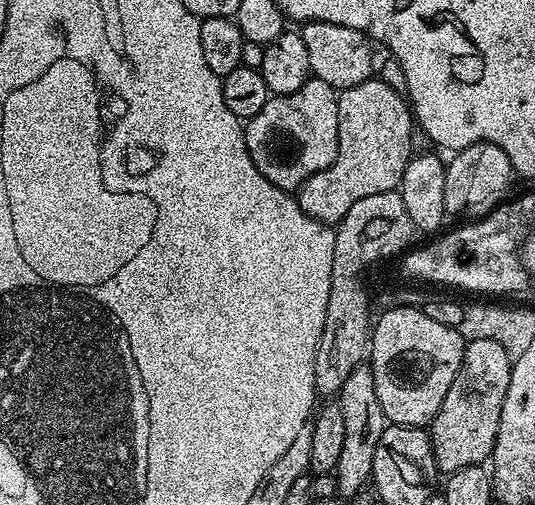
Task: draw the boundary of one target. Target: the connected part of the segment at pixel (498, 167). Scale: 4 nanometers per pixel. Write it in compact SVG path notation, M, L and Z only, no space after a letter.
M475 143L463 147L447 160L444 172L446 173L445 212L449 216L461 215L461 220L464 221L483 219L495 207L499 207L509 198L508 190L512 187L512 179L517 178L515 169L510 165L510 157L506 157L506 153L502 153L502 149L493 143Z

